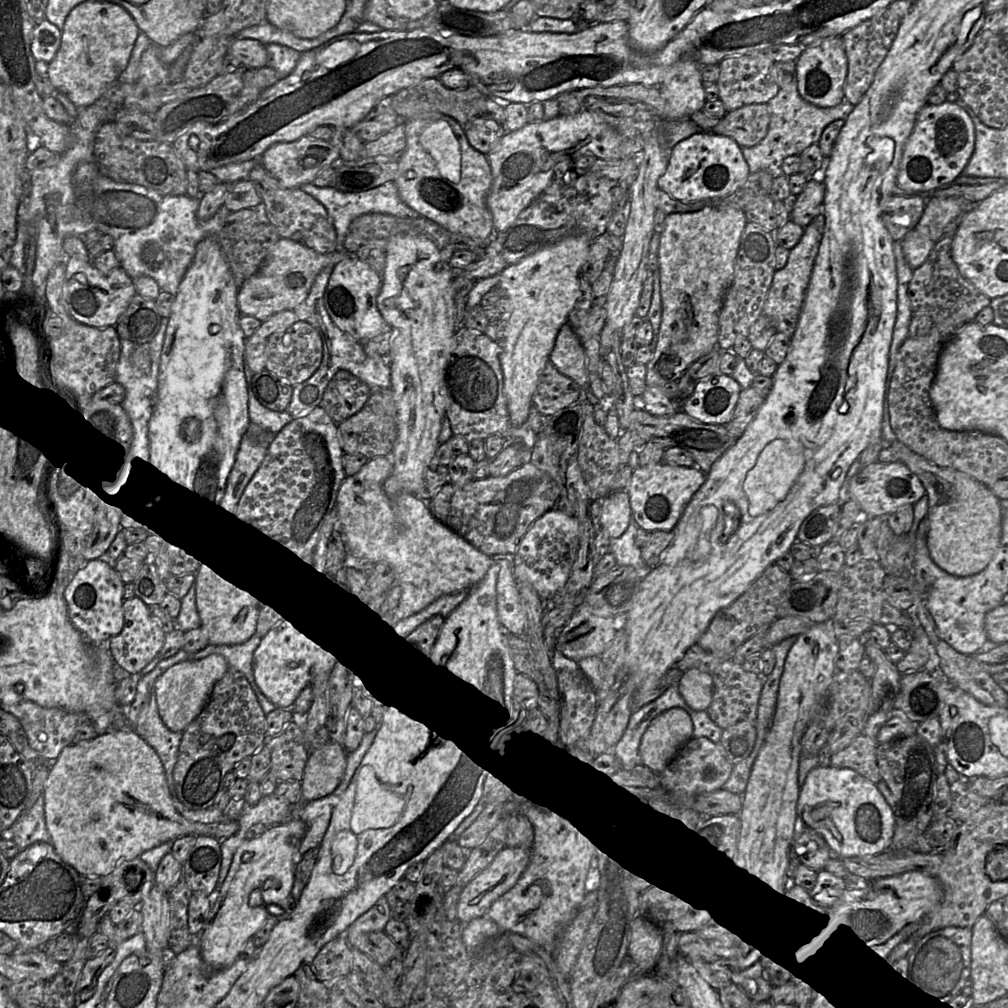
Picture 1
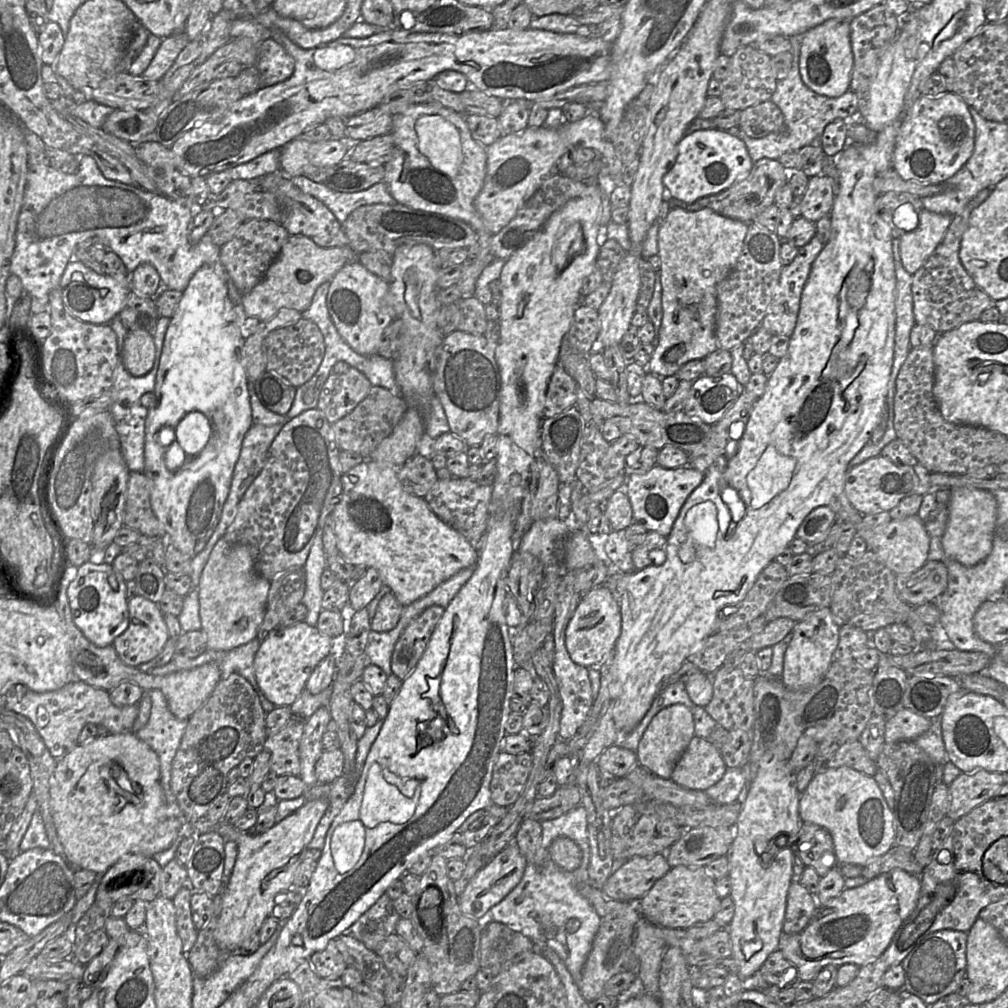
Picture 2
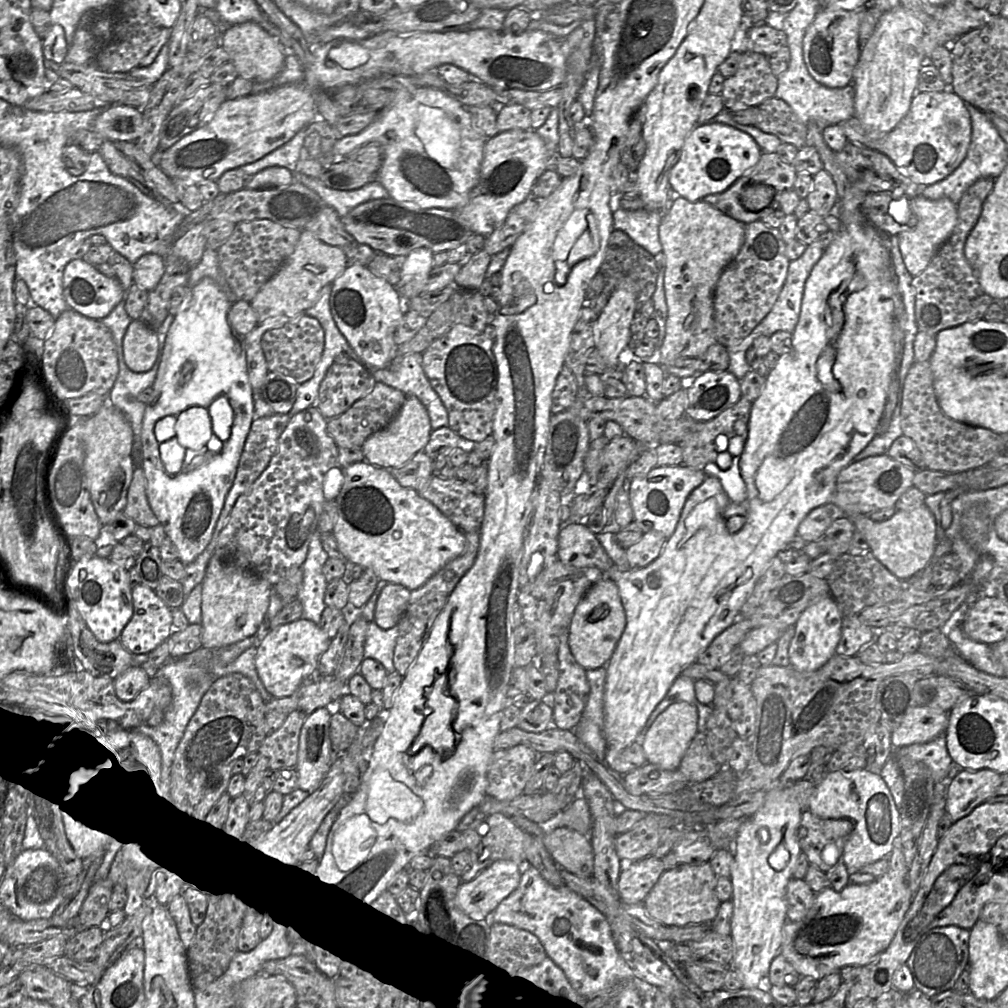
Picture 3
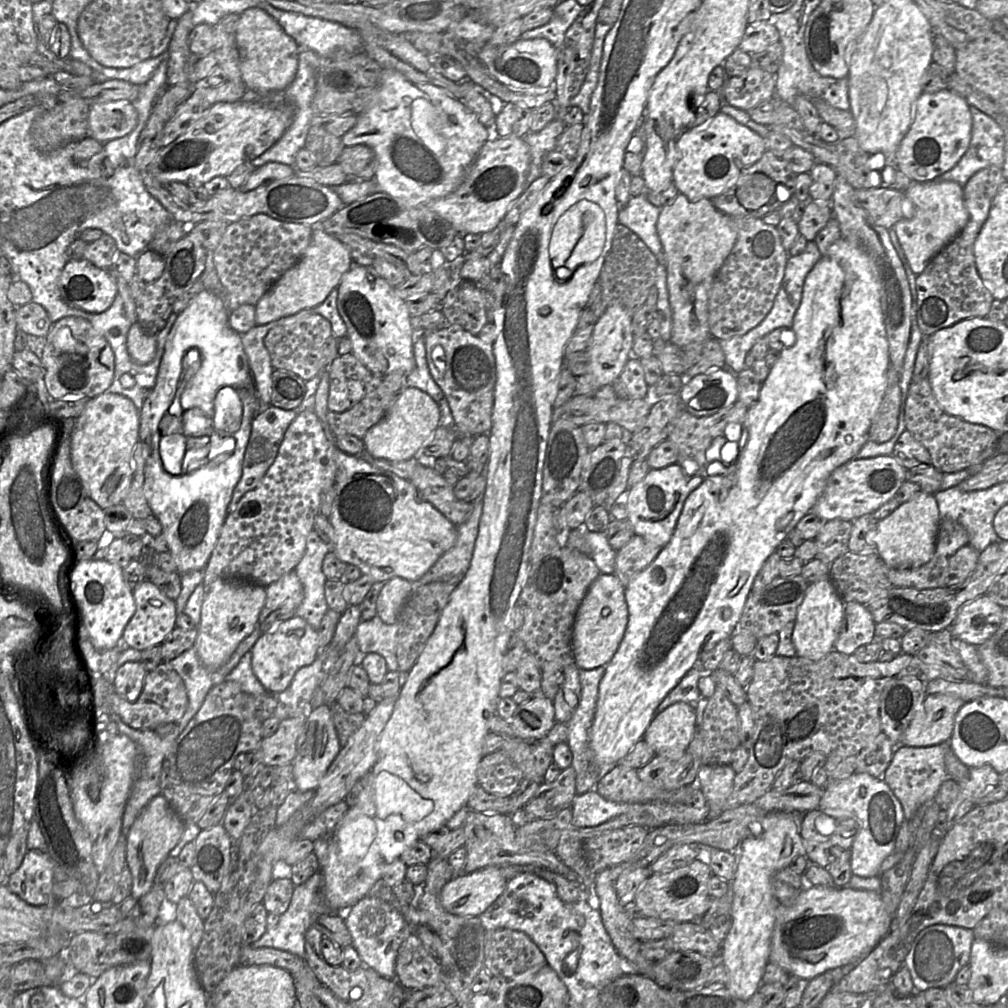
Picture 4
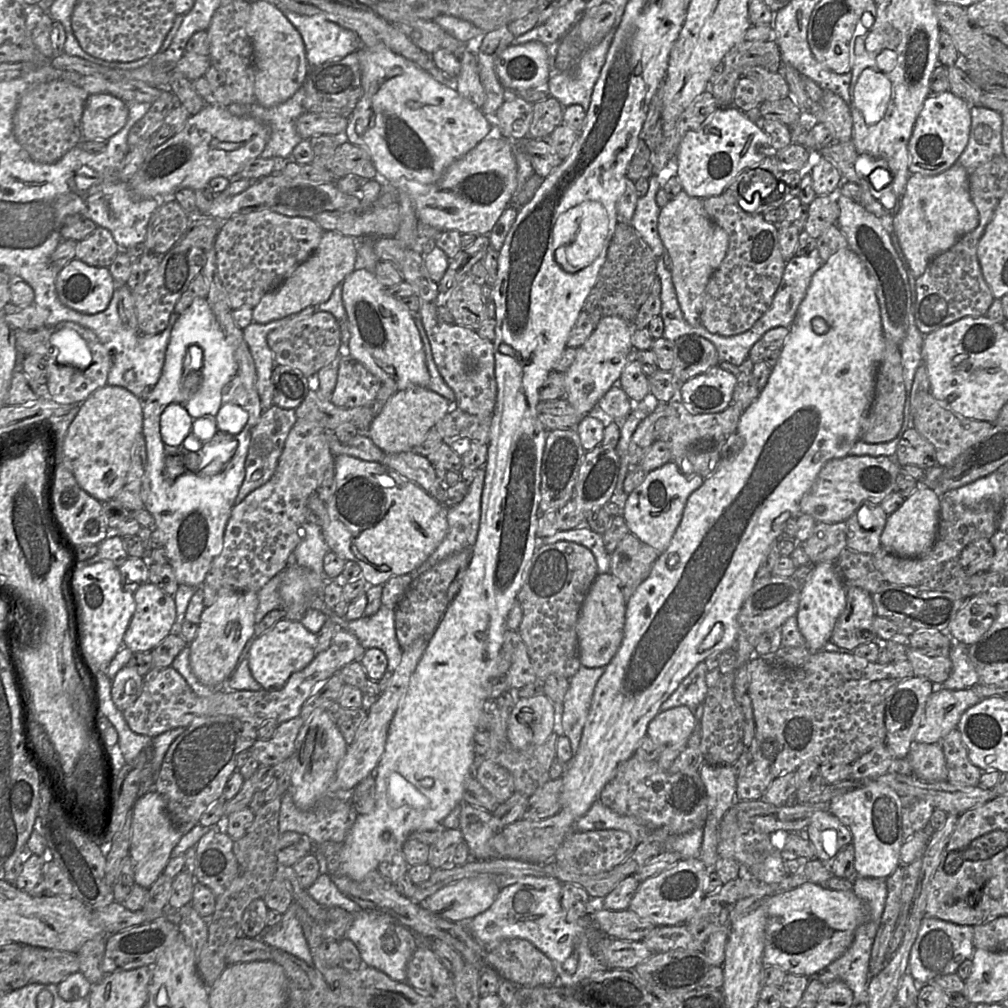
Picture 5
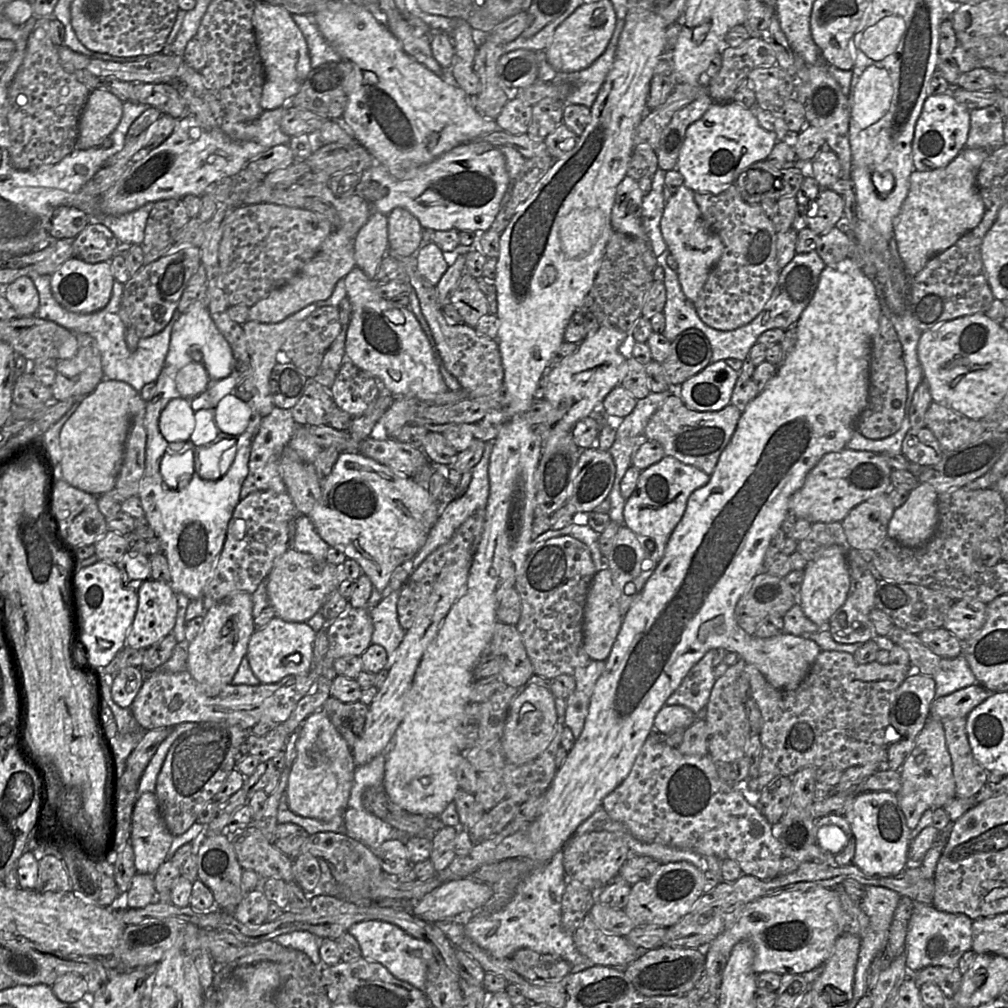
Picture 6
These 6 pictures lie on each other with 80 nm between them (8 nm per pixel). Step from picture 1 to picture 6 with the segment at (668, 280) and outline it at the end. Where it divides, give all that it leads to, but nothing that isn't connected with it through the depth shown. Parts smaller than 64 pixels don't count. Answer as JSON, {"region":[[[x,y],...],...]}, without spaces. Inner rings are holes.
{"region":[[[684,184],[666,202],[660,222],[661,233],[670,253],[677,261],[677,275],[688,300],[695,302],[710,271],[720,259],[724,245],[702,218],[694,193]]]}

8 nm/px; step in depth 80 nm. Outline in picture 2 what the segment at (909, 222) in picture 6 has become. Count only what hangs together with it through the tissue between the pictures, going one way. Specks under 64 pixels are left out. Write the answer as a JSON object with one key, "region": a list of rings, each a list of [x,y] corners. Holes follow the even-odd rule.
{"region":[[[925,208],[917,213],[917,227],[906,231],[899,238],[901,261],[911,275],[924,265],[942,241],[952,220],[952,215],[932,212]]]}

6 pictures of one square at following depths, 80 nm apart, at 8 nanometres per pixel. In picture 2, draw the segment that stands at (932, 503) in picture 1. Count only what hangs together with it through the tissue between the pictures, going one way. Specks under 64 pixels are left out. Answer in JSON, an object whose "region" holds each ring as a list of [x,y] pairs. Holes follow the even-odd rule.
{"region":[[[966,487],[952,489],[948,503],[949,518],[941,538],[945,555],[968,567],[985,560],[992,551],[997,508],[996,498],[988,490]]]}

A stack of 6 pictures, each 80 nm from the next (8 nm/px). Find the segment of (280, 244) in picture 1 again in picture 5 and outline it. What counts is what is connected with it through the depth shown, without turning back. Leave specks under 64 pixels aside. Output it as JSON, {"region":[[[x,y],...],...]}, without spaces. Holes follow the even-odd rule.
{"region":[[[324,231],[316,250],[278,287],[266,293],[252,308],[254,322],[265,324],[326,302],[334,288],[357,267],[357,240],[336,231]]]}

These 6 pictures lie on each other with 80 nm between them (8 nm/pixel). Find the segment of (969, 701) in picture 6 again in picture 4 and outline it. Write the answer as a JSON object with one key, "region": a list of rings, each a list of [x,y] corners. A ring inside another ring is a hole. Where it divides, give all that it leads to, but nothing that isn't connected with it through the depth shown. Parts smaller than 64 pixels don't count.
{"region":[[[927,694],[921,709],[904,731],[900,744],[911,747],[927,747],[948,742],[953,733],[957,712],[964,704],[964,700],[954,695]]]}

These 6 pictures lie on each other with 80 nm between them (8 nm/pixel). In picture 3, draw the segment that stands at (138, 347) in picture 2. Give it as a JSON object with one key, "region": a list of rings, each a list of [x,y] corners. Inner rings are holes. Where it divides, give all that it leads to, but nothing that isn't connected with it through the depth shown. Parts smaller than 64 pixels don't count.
{"region":[[[132,320],[123,337],[123,357],[127,367],[136,373],[149,371],[157,358],[156,330],[142,320]]]}

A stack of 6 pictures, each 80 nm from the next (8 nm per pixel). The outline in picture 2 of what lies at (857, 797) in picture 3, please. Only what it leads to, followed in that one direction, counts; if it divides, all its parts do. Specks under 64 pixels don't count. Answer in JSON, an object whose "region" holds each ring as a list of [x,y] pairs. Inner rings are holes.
{"region":[[[848,766],[815,773],[800,793],[799,815],[802,822],[817,824],[829,832],[839,865],[864,867],[895,845],[895,817],[874,776]]]}

